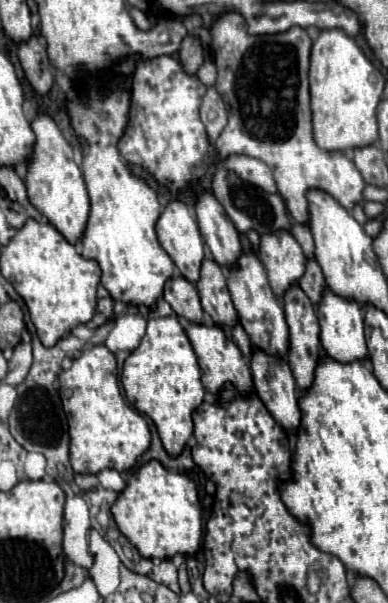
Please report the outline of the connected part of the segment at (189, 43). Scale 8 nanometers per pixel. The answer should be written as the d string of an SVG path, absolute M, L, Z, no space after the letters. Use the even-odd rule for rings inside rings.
M188 34L182 42L182 48L180 48L180 64L184 66L184 70L188 74L196 74L196 70L200 68L202 64L202 46L200 46L200 40L192 34Z

